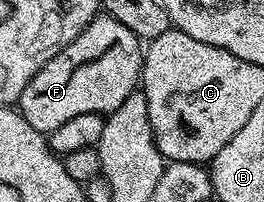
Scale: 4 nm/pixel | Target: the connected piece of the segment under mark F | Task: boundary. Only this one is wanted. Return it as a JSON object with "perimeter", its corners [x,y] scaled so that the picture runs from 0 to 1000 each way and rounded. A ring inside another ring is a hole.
{"perimeter":[[[367,79],[201,297],[186,297],[110,396],[95,455],[80,455],[64,545],[152,644],[167,673],[197,644],[231,634],[277,594],[277,574],[322,574],[322,554],[413,569],[458,515],[473,515],[485,475],[515,460],[542,361],[542,277],[549,248],[534,193],[473,119],[402,79]]]}

